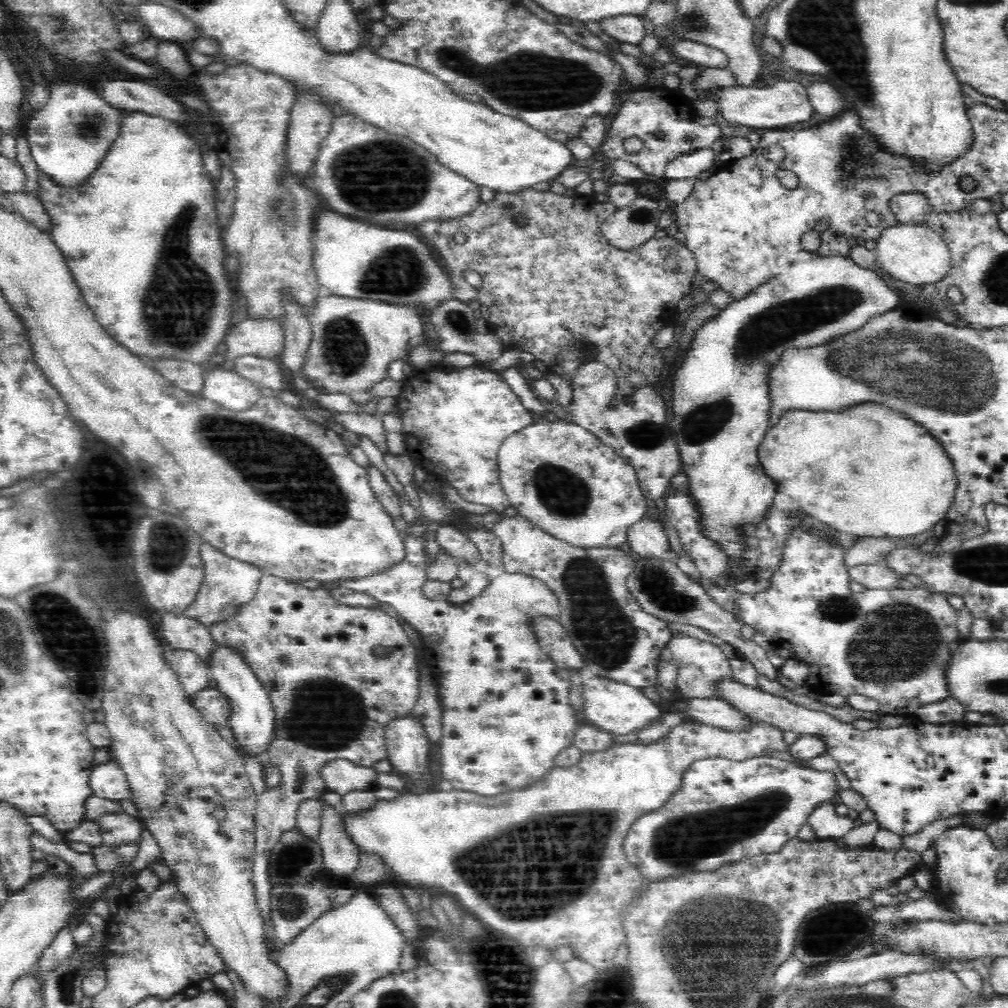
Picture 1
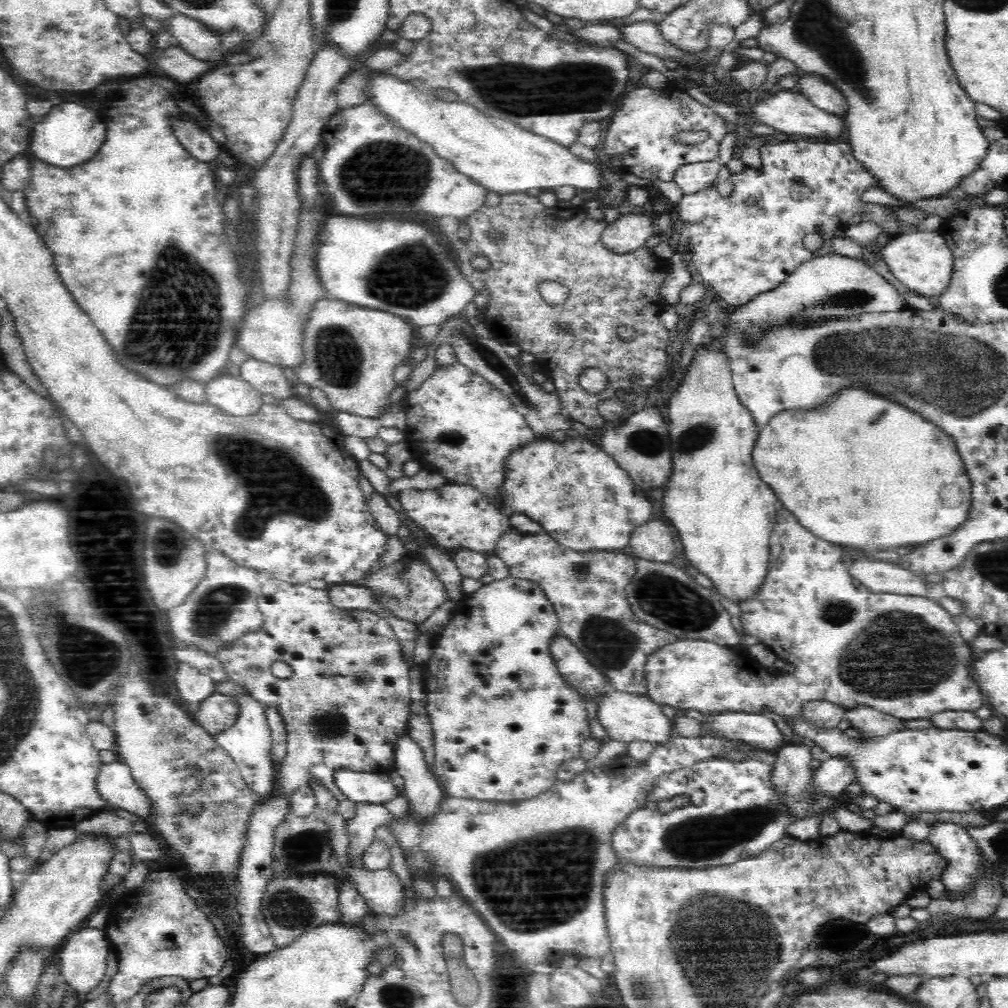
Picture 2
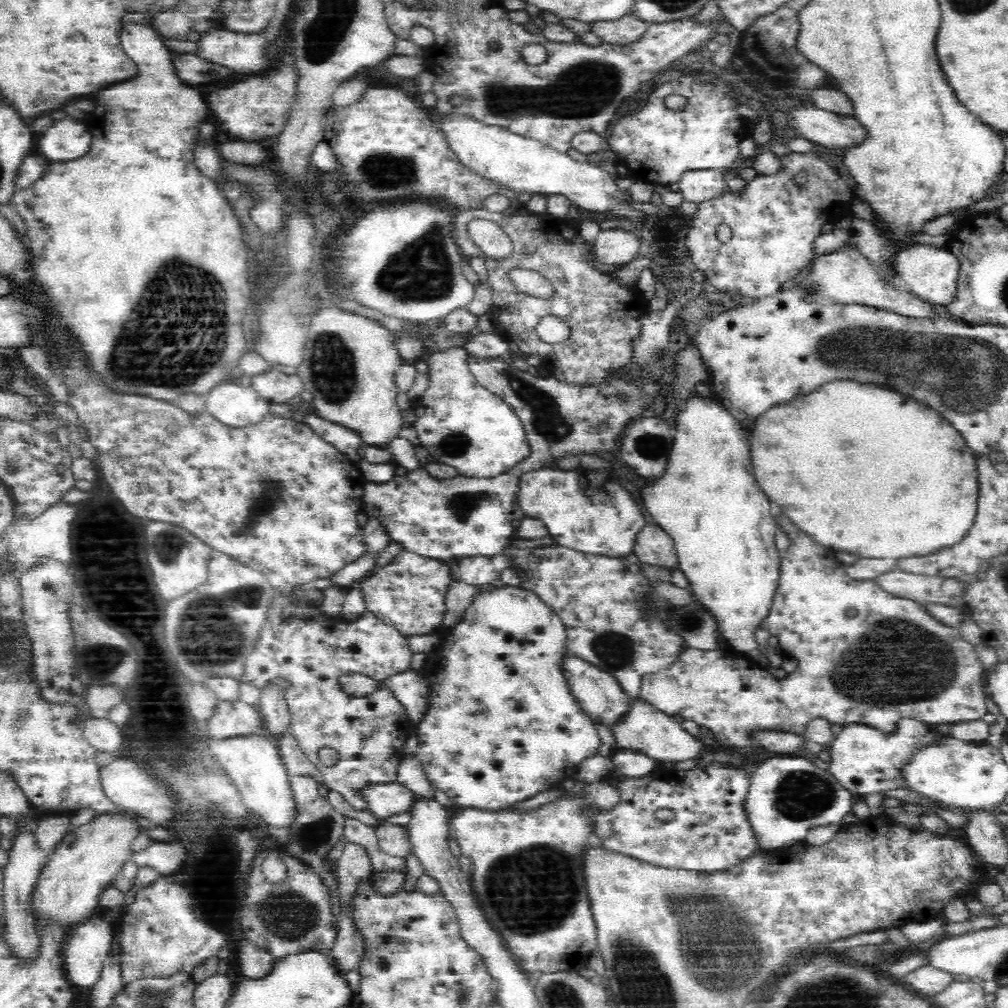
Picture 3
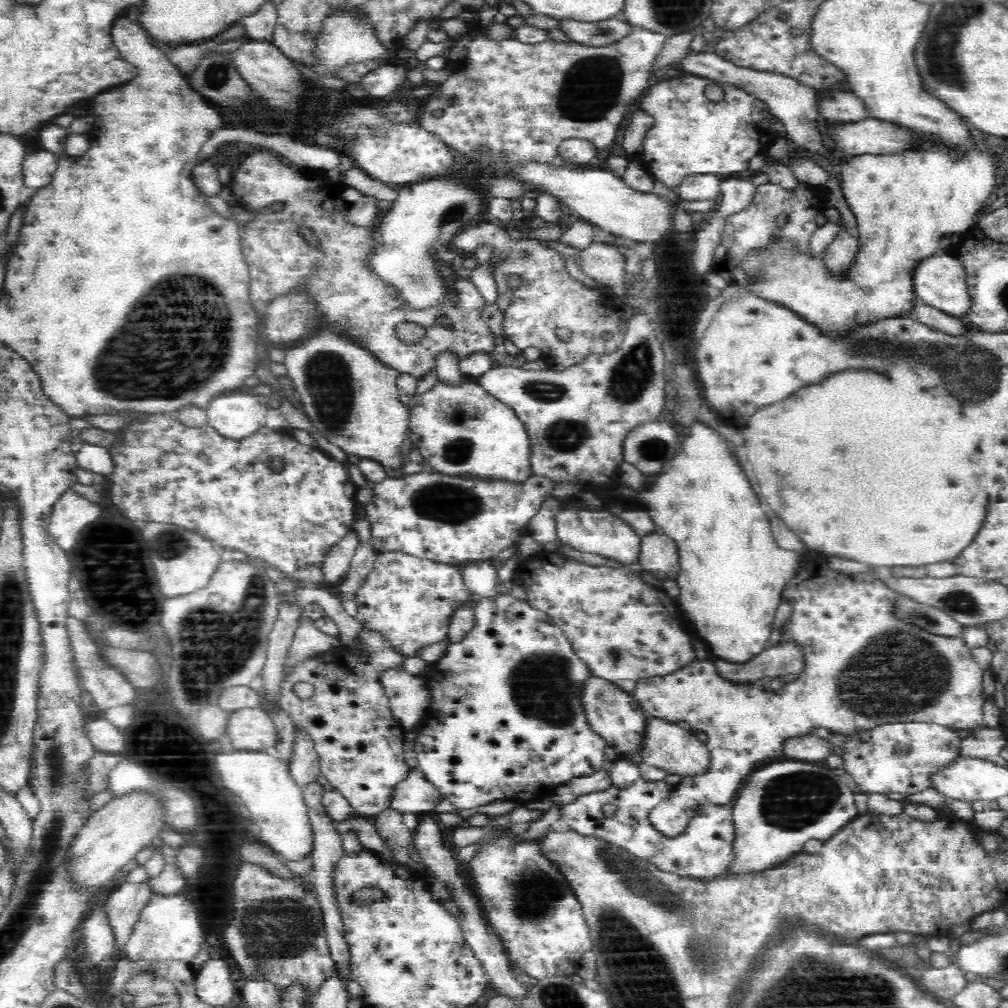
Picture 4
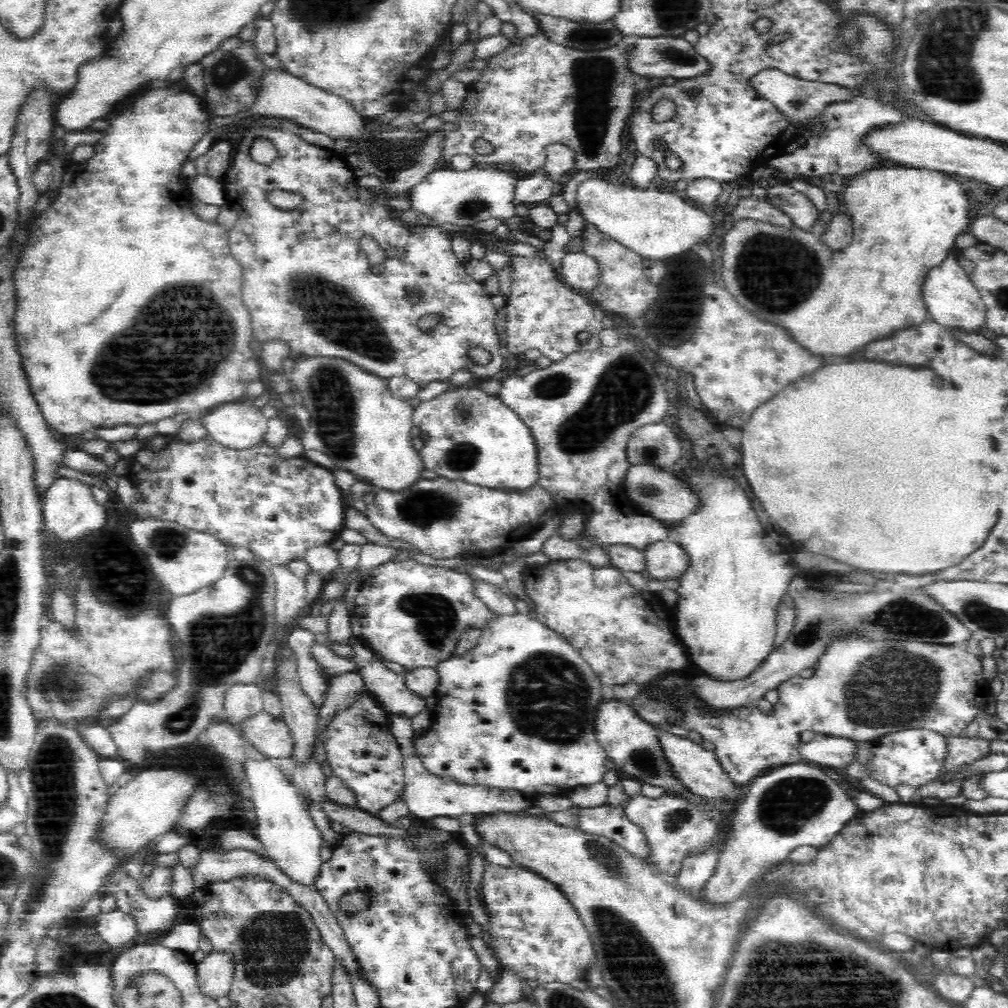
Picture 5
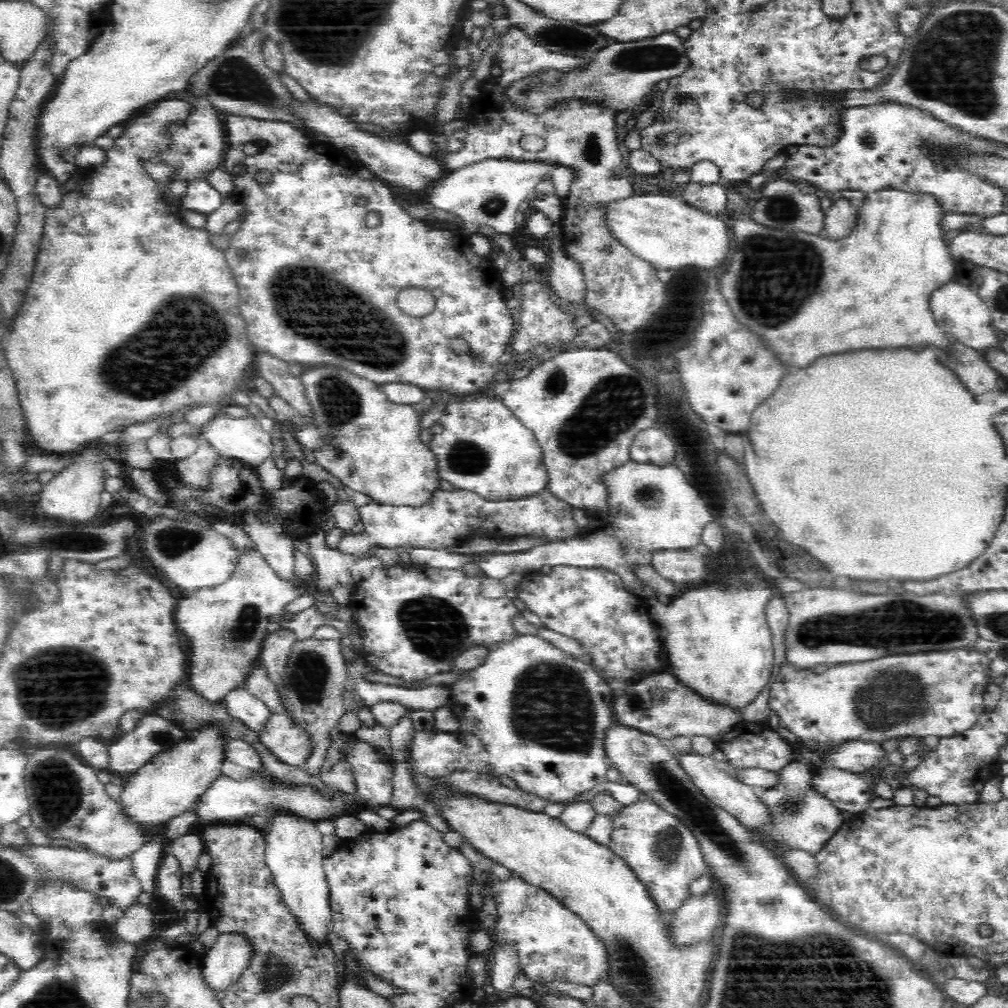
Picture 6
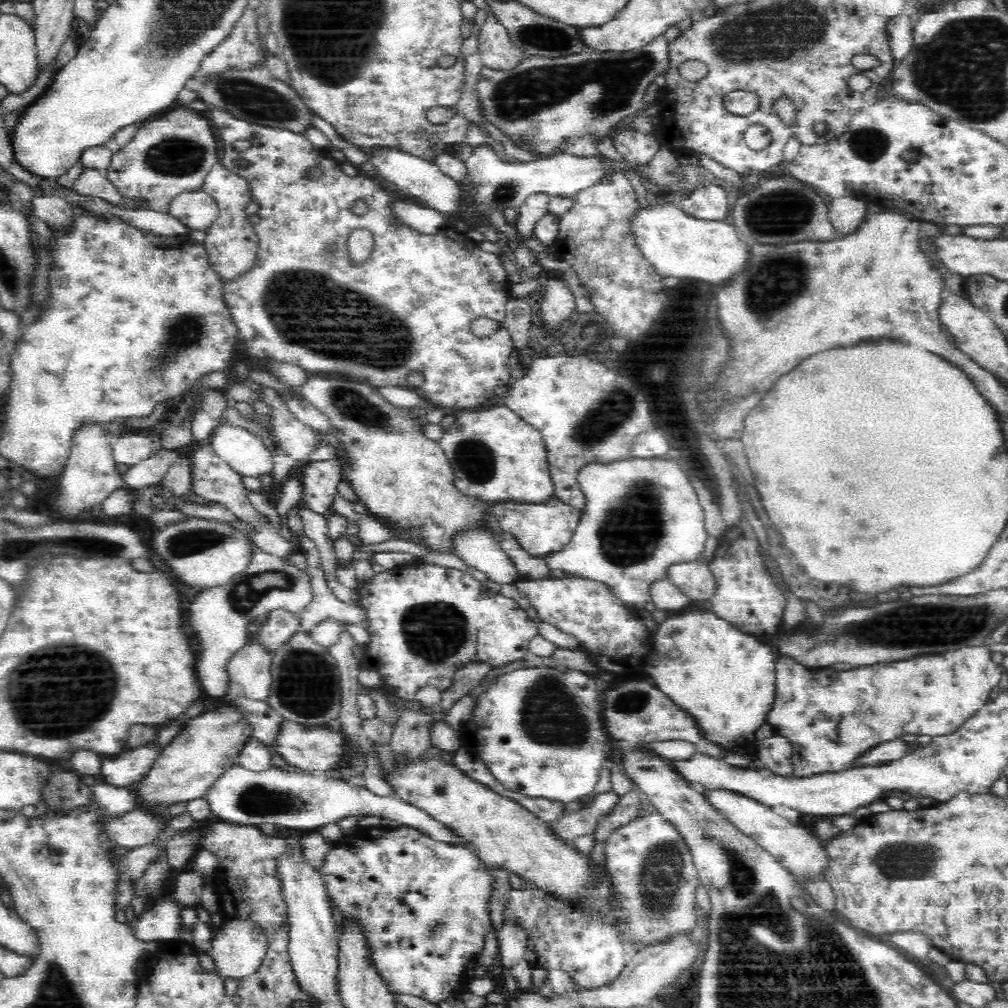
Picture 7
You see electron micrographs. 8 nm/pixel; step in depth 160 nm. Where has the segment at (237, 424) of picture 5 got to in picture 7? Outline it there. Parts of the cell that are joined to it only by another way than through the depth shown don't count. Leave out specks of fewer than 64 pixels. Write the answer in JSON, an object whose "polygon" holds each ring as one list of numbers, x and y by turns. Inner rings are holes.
{"polygon":[[224,422,207,443,240,478,264,478,274,470,273,456,267,445,247,429]]}

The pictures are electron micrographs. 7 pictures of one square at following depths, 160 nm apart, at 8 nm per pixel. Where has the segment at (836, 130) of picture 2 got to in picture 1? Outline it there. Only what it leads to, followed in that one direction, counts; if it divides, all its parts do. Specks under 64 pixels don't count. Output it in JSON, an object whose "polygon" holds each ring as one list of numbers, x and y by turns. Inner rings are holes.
{"polygon":[[778,80,776,84,766,87,754,87,753,85,725,87,720,88,714,98,720,102,720,106,715,111,721,111,724,119,736,126,779,129,810,122,816,116,816,109,812,107,807,95,807,87,801,82]]}

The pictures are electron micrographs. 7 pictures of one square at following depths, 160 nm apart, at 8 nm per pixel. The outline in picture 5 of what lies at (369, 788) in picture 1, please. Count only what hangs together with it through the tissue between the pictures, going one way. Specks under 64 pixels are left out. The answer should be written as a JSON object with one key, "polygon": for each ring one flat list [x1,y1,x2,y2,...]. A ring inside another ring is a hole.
{"polygon":[[407,714,390,715,390,732,395,744,402,755,405,788,403,799,408,803,409,813,414,819,425,820,437,816,460,817,462,814,492,813,497,811,517,812,525,811,534,802,529,795,524,795,519,789,498,788,483,784,468,784,457,780,438,776,428,771,414,751,414,728,411,717]]}

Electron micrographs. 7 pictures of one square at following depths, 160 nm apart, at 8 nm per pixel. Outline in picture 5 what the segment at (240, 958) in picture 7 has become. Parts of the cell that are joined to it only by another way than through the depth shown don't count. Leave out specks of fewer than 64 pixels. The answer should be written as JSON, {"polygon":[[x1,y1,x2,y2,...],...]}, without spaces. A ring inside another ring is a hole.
{"polygon":[[213,949,197,964,200,990,215,999,227,995,235,972,236,961,231,949]]}

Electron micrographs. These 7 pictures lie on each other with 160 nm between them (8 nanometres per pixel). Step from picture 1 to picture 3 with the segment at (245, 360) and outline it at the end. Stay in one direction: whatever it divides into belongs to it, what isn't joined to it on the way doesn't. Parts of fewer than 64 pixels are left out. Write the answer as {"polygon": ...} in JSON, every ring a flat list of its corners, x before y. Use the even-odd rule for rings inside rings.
{"polygon":[[271,369,251,378,253,389,271,403,285,403,304,391,302,379,295,373,288,375]]}

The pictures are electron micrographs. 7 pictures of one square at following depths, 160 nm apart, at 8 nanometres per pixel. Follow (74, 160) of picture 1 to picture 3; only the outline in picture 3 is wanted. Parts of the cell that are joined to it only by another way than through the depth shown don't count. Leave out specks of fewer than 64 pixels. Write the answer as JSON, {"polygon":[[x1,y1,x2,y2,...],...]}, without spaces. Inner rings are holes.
{"polygon":[[71,118,56,121,47,131,42,134,39,142,39,154,49,158,50,160,74,160,84,156,90,150,90,142,92,136,82,124,87,122,74,120]]}

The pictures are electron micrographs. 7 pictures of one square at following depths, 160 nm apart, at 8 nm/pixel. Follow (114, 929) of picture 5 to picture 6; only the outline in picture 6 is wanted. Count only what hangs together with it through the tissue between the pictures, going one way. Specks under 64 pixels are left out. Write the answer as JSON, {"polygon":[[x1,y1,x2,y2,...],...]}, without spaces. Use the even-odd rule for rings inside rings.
{"polygon":[[133,904,125,910,123,917,115,922,115,931,124,940,141,942,145,941,144,938,150,937,156,924,158,924,158,918,147,904]]}

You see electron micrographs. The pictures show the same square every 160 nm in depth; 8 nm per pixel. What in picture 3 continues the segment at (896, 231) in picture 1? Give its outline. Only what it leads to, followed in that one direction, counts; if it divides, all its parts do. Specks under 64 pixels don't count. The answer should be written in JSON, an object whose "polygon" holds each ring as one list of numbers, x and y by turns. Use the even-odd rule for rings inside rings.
{"polygon":[[934,245,910,247,898,256,898,276,892,282,898,290,913,293,932,304,951,306,958,299,961,264,948,249]]}

